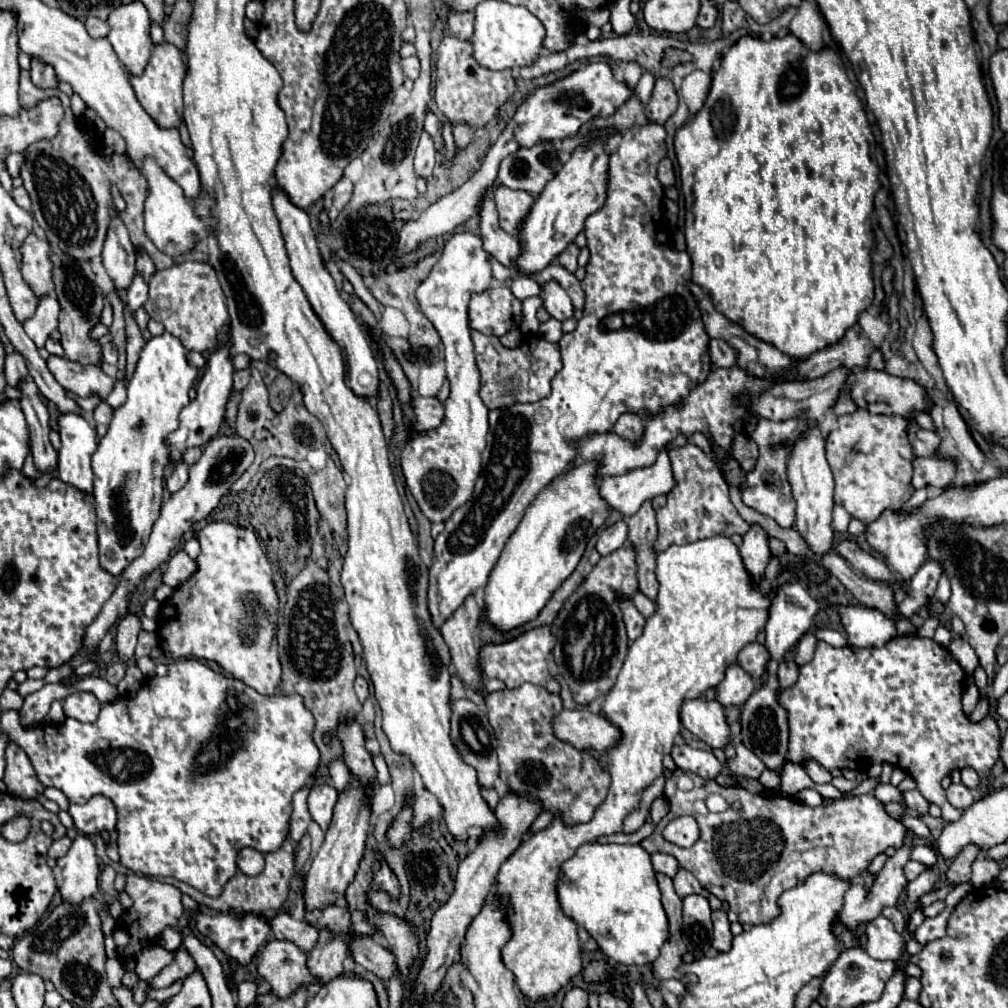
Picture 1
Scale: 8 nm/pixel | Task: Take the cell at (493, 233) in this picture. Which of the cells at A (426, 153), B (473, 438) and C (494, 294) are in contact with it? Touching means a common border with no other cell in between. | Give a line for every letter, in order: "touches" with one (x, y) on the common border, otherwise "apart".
A: apart
B: touches (483, 247)
C: apart

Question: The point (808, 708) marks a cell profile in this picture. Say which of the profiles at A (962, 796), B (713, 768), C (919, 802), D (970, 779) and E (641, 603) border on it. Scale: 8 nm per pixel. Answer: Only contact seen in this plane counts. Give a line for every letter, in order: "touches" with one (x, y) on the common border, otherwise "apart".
A: touches (950, 802)
B: apart
C: touches (923, 796)
D: touches (974, 770)
E: apart

